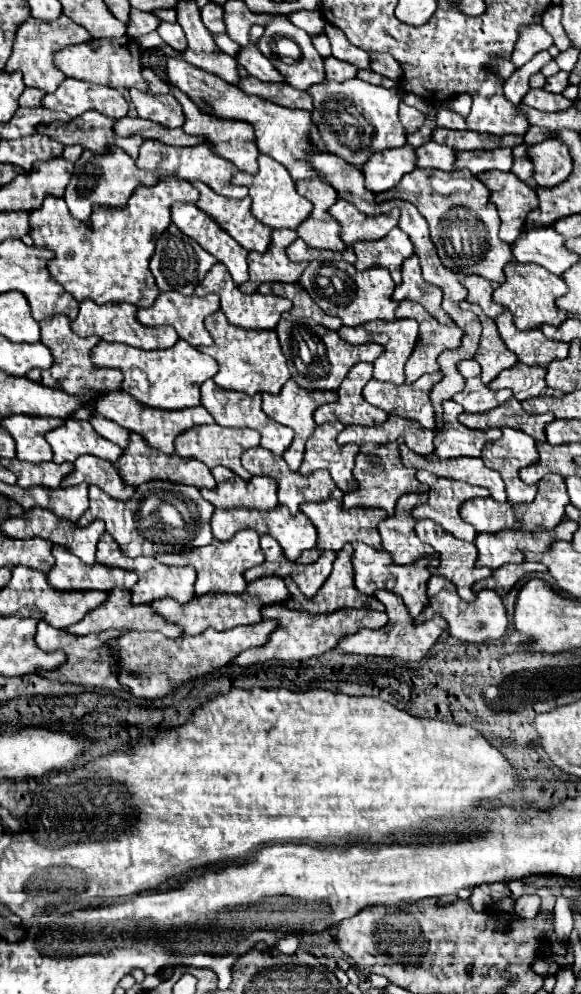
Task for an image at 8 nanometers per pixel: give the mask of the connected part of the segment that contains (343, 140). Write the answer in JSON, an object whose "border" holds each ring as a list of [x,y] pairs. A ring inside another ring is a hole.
{"border":[[[352,78],[346,82],[314,84],[312,88],[308,88],[308,92],[314,100],[312,120],[314,126],[320,130],[326,150],[340,156],[348,164],[360,168],[374,152],[400,148],[406,144],[406,130],[398,118],[398,104],[402,100],[402,92],[398,92],[396,88],[388,90]]]}

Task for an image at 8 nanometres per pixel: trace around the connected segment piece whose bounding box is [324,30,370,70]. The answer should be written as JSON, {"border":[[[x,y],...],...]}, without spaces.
{"border":[[[326,30],[324,34],[328,36],[328,40],[330,40],[330,44],[332,44],[332,56],[334,56],[334,58],[338,58],[338,60],[342,60],[342,62],[350,62],[350,64],[354,64],[356,68],[364,68],[364,70],[370,68],[370,58],[368,58],[368,54],[366,54],[364,50],[352,46],[340,30]]]}

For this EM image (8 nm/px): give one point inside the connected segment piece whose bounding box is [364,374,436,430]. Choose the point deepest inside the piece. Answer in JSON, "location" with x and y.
{"location":[412,401]}

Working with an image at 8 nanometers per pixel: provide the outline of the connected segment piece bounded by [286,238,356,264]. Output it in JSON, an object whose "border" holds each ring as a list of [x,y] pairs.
{"border":[[[302,238],[294,240],[294,244],[290,244],[286,248],[286,254],[292,262],[312,262],[312,260],[320,260],[320,262],[330,262],[330,260],[346,260],[350,264],[354,264],[354,252],[352,246],[346,246],[344,252],[330,252],[330,250],[314,250],[310,246],[306,246],[306,242]]]}

